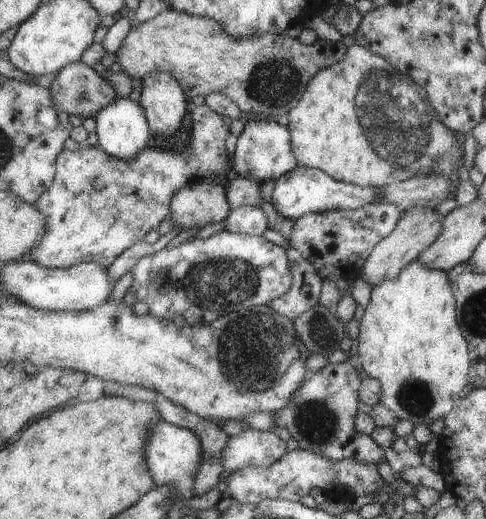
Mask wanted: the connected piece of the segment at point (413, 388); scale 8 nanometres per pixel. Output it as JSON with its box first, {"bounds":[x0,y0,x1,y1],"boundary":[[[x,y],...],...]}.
{"bounds":[357,258,469,425],"boundary":[[[414,258],[398,276],[382,279],[371,288],[363,310],[357,334],[357,355],[364,372],[381,384],[379,403],[391,410],[398,420],[410,420],[413,425],[444,418],[467,390],[469,367],[469,346],[455,319],[455,298],[447,273],[429,269]]]}

